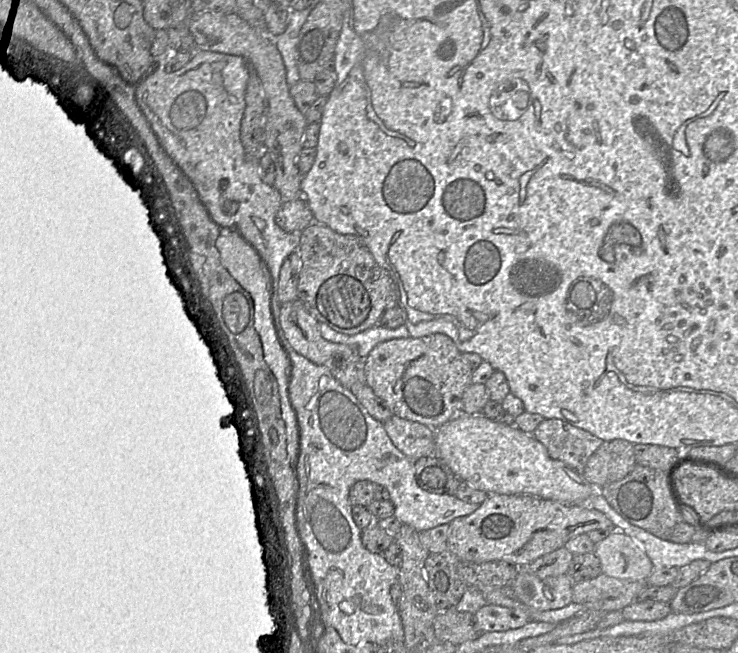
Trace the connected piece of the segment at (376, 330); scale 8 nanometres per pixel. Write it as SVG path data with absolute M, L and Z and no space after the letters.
M319 322L319 330L326 340L350 346L363 359L381 342L410 336L405 324L394 329L389 329L378 324L357 334L349 335L338 332L327 324Z

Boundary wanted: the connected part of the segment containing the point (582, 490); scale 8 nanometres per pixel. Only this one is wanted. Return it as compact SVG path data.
M481 413L457 414L435 429L436 454L463 482L488 495L525 495L570 505L589 505L598 488L590 485L581 473L569 468L560 460L552 459L545 446L533 434L515 426L491 420Z

